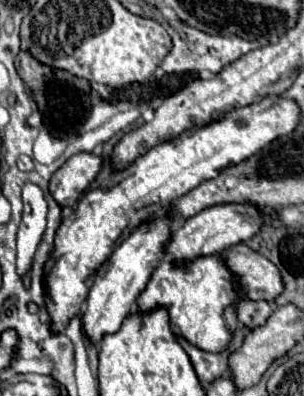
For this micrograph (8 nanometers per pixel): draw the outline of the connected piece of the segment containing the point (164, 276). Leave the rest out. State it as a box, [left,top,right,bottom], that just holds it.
[136,255,242,351]

